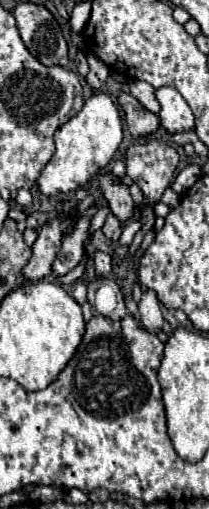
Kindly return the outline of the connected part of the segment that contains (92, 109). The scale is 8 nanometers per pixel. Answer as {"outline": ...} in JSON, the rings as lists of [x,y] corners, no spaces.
{"outline":[[[103,92],[93,94],[89,100],[85,100],[81,112],[55,132],[57,150],[47,166],[41,170],[41,176],[37,180],[39,190],[47,196],[65,196],[79,186],[85,186],[115,156],[121,138],[123,124],[117,104],[113,104],[113,100]]]}

